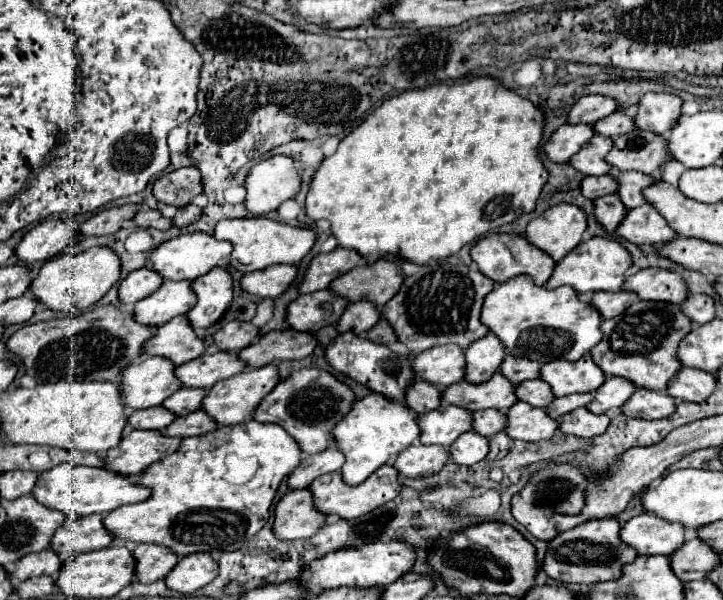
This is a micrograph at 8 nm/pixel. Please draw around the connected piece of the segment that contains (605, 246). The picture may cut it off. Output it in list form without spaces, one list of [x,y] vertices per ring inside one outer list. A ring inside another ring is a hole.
[[[588,238],[584,242],[580,242],[570,254],[566,254],[566,258],[562,258],[562,262],[558,262],[554,266],[554,272],[550,276],[550,280],[546,282],[546,288],[558,288],[558,286],[572,286],[578,294],[582,292],[598,292],[598,290],[620,290],[622,282],[624,282],[624,272],[632,266],[632,256],[628,254],[628,250],[612,240],[612,238]]]

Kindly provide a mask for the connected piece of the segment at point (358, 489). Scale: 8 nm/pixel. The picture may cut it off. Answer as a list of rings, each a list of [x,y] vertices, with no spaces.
[[[380,466],[370,478],[366,478],[366,482],[358,484],[358,486],[348,486],[342,482],[338,472],[330,472],[330,474],[322,474],[318,476],[308,490],[312,492],[314,498],[314,506],[316,510],[320,510],[322,514],[336,514],[344,520],[354,520],[360,518],[362,514],[368,514],[372,510],[376,510],[378,506],[386,504],[388,500],[396,498],[398,490],[400,490],[400,480],[398,480],[398,472],[392,466]]]

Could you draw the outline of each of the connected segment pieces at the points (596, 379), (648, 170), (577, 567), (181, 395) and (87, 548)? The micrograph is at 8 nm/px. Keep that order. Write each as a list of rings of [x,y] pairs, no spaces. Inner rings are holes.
[[[584,354],[578,362],[554,360],[554,362],[542,364],[540,378],[550,384],[552,394],[556,396],[594,392],[606,380],[604,372],[598,370],[598,366],[594,366],[594,360],[590,354]]]
[[[634,128],[630,134],[618,136],[612,150],[606,154],[606,162],[618,170],[636,170],[642,174],[654,174],[668,156],[666,140],[654,132]]]
[[[602,518],[584,522],[582,526],[574,526],[558,534],[548,546],[542,570],[550,578],[560,580],[564,584],[596,584],[618,580],[622,576],[622,566],[634,562],[634,558],[638,556],[634,546],[626,546],[620,540],[620,528],[622,526],[616,518]]]
[[[180,388],[170,398],[166,398],[166,402],[162,402],[162,406],[166,410],[174,412],[176,416],[186,416],[188,412],[194,412],[200,408],[204,394],[206,392],[200,388]]]
[[[100,514],[94,516],[86,516],[86,518],[68,518],[52,536],[50,540],[50,548],[56,554],[64,554],[66,552],[92,552],[92,550],[100,550],[112,544],[110,534],[106,534],[106,528],[102,526],[102,518]]]

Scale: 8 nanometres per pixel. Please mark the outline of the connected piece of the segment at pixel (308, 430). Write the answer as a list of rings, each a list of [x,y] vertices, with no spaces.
[[[302,368],[290,374],[286,380],[278,382],[278,386],[258,404],[254,410],[254,420],[258,422],[272,422],[282,426],[306,454],[318,454],[334,444],[332,428],[336,422],[348,414],[354,402],[354,394],[348,386],[336,380],[332,374],[316,368]]]

